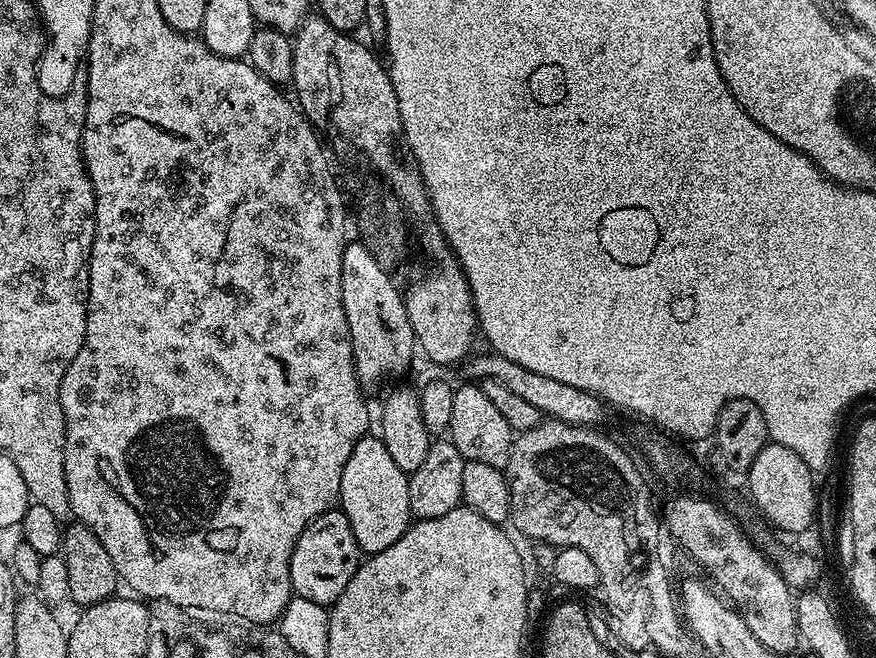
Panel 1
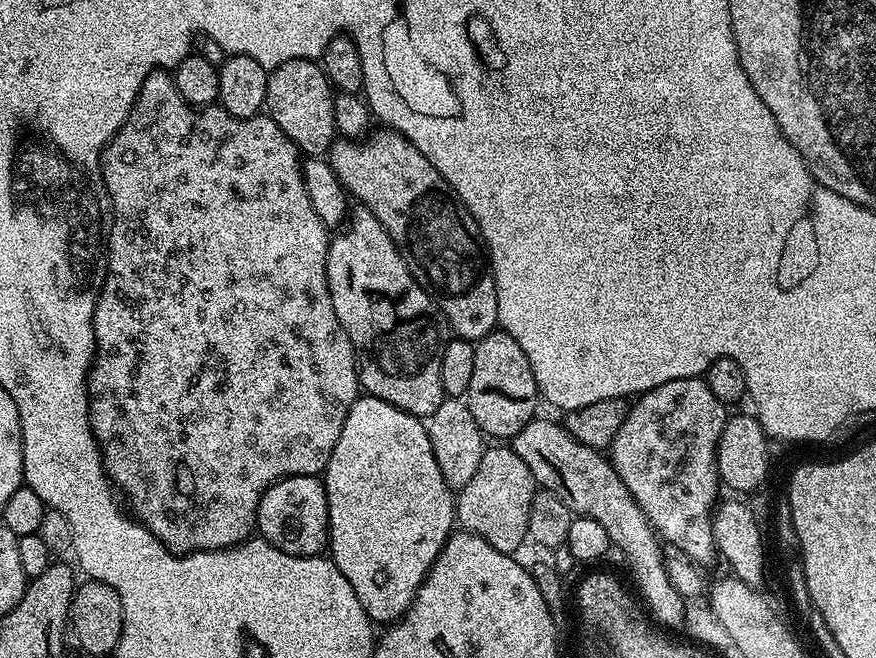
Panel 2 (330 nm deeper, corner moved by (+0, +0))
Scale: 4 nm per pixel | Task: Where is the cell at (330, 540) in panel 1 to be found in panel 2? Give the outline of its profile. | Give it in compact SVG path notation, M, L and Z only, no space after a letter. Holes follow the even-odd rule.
M319 475L286 476L264 491L260 509L256 512L256 528L259 535L278 550L291 556L319 556L328 548L328 503L324 493L324 481Z

